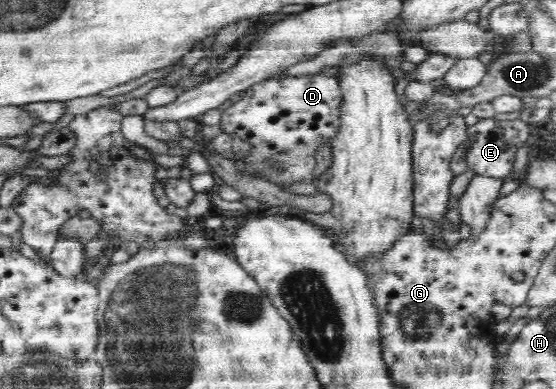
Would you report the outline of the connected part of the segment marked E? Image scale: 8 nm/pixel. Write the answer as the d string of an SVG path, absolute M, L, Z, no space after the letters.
M495 117L479 119L476 124L466 125L463 157L469 168L478 175L506 177L512 172L516 151L528 140L527 126L518 119L496 120Z

